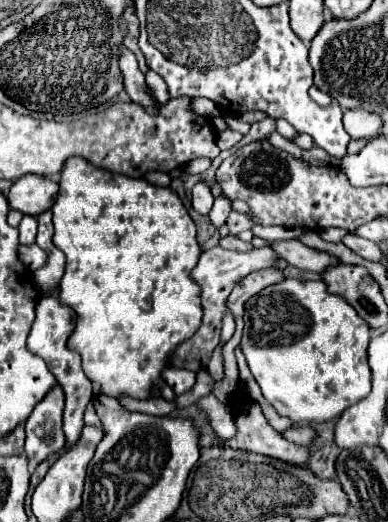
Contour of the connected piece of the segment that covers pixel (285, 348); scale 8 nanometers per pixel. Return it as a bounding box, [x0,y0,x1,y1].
[241,280,371,424]

